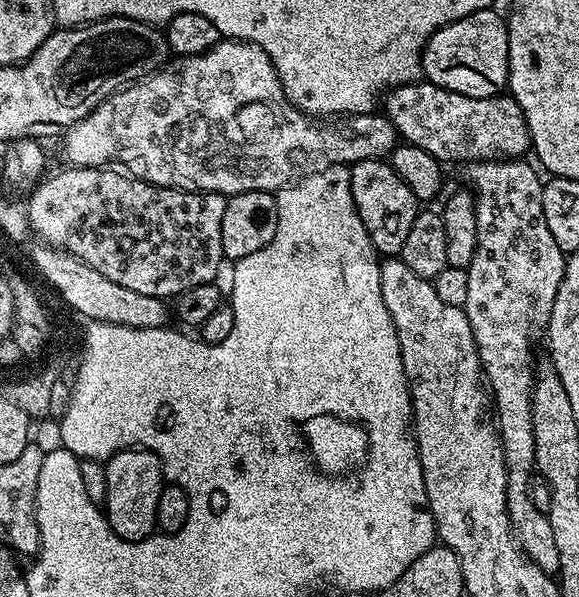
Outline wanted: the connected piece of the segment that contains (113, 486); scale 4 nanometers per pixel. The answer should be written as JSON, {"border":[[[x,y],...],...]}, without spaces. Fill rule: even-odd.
{"border":[[[124,448],[106,461],[107,496],[105,515],[107,526],[121,540],[142,542],[157,528],[157,502],[165,483],[163,461],[147,448]]]}

